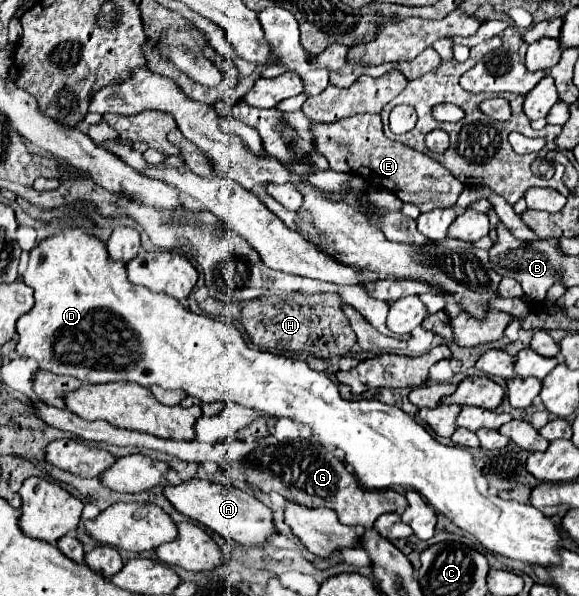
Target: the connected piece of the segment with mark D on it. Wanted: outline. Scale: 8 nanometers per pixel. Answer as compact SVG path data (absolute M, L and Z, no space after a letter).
M68 228L62 234L48 238L34 250L30 250L24 270L24 282L34 290L34 308L16 324L16 332L20 336L16 352L22 358L36 360L40 370L74 376L82 380L82 384L106 384L116 380L136 382L144 388L158 384L164 390L184 390L186 394L200 398L202 402L232 400L246 408L264 412L272 418L296 420L312 428L314 442L342 450L346 464L358 476L362 486L370 490L404 486L420 492L420 496L436 512L448 516L458 528L472 534L486 550L504 558L542 568L558 566L562 562L562 538L554 522L530 504L492 496L488 492L486 478L474 466L472 454L466 448L440 444L432 438L430 432L426 432L424 426L416 424L406 412L396 406L388 406L378 400L346 402L340 398L336 384L324 372L310 370L306 362L250 348L234 326L222 320L194 314L166 294L130 284L126 278L126 264L112 262L108 258L106 246L98 238L90 238L84 230Z

